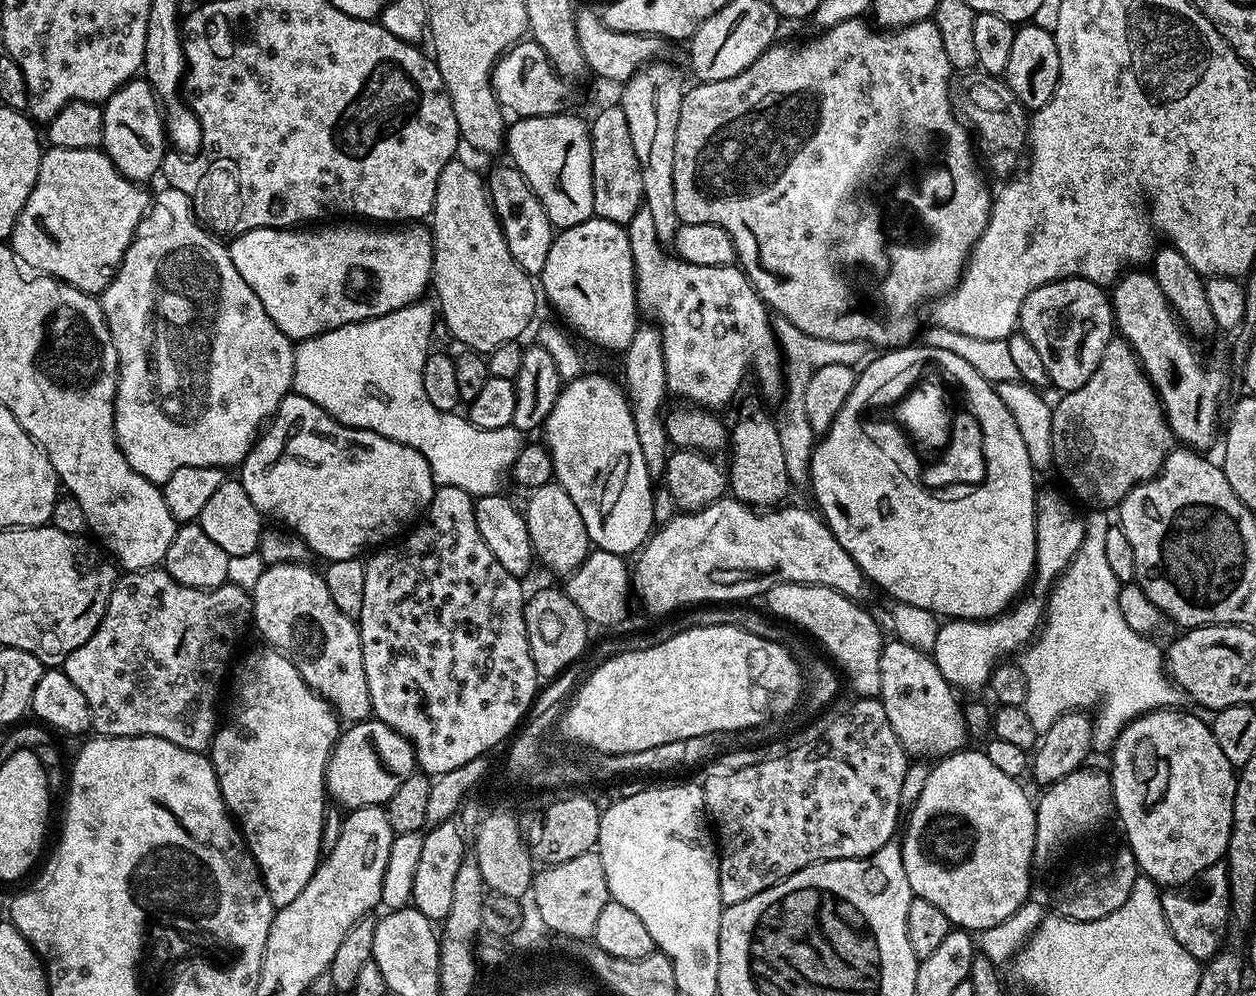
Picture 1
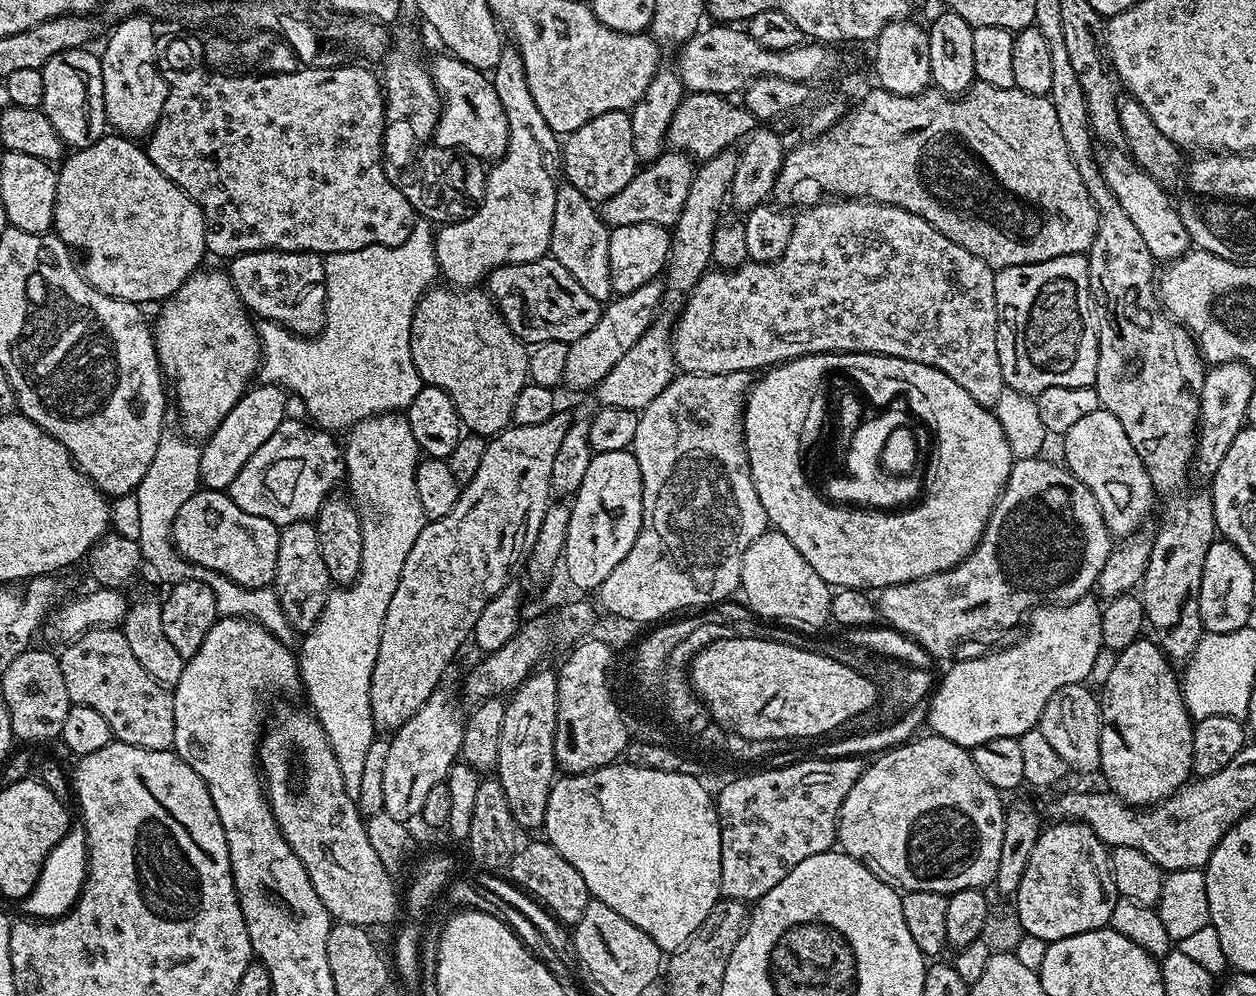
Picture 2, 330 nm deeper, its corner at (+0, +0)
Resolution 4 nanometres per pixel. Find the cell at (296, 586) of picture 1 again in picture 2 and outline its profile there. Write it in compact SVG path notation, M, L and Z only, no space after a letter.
M299 520L280 528L274 587L278 602L282 606L282 613L288 619L289 626L300 634L307 634L311 628L315 628L318 618L326 606L326 598L330 591L326 565L322 563L322 554L318 551L318 534L315 523Z

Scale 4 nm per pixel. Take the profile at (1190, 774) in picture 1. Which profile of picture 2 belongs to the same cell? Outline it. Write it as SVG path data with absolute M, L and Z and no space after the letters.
M1141 638L1130 642L1126 650L1115 653L1116 661L1110 670L1110 678L1102 682L1104 693L1099 693L1100 721L1100 767L1104 780L1113 796L1120 797L1126 804L1151 806L1159 804L1167 796L1173 796L1193 775L1194 721L1188 714L1178 672L1173 661L1165 656L1155 639Z

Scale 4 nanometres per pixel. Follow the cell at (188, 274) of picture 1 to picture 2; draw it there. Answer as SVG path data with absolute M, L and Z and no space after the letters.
M197 270L190 278L186 278L179 290L163 301L161 308L164 309L161 310L160 317L154 320L160 370L170 385L174 408L176 404L177 410L180 411L179 431L188 438L211 436L222 418L226 418L226 414L234 410L236 403L248 391L260 366L260 334L253 317L240 301L240 295L236 293L231 275L227 271L204 271Z

